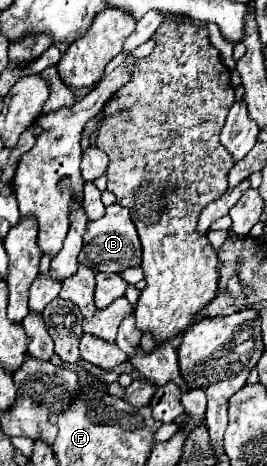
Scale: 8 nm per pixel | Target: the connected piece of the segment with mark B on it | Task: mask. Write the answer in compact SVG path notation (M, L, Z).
M112 204L106 208L106 214L102 218L88 222L86 232L84 232L84 248L82 248L78 260L82 264L88 264L96 272L122 272L122 270L140 266L140 262L142 262L140 240L138 240L138 234L132 224L128 208Z

